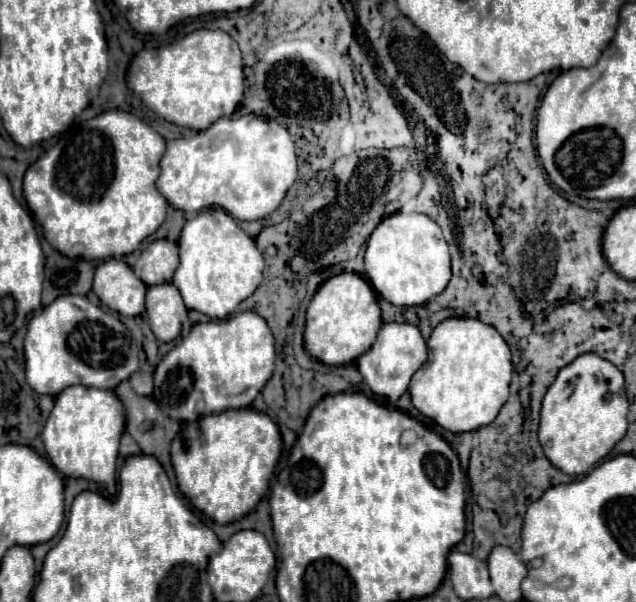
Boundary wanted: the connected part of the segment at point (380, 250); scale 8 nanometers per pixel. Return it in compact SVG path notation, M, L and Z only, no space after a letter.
M394 212L368 238L366 276L380 296L394 306L422 306L450 282L450 254L440 226L426 214Z

